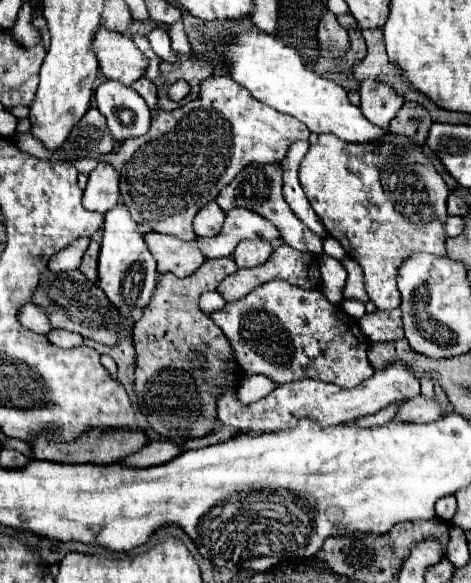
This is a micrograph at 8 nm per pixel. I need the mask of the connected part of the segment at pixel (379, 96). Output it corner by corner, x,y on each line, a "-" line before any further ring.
363,80
359,84
361,112
365,118
381,128
389,128
389,122
405,104
405,98
391,86
379,80

